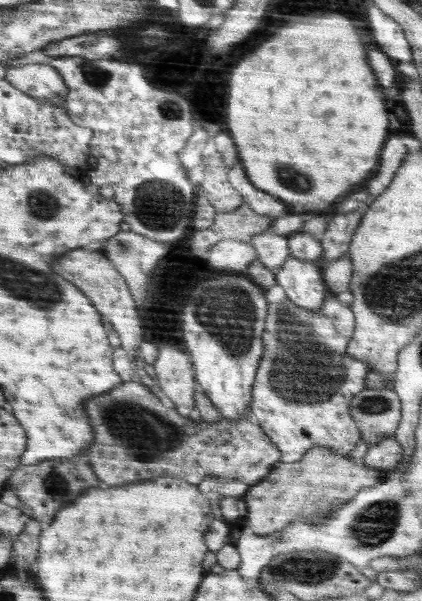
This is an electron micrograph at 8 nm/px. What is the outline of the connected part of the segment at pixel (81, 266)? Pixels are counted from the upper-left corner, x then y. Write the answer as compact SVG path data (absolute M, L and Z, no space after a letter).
M74 249L62 258L54 260L54 270L58 270L58 274L62 274L62 278L66 278L68 282L74 282L74 286L82 286L82 290L86 290L86 294L94 298L94 306L98 306L98 310L102 310L102 316L108 318L108 322L120 336L120 346L134 362L136 356L140 356L139 344L143 341L143 323L140 322L141 317L136 310L133 296L128 294L129 288L124 277L115 269L111 260L106 258L100 249Z

